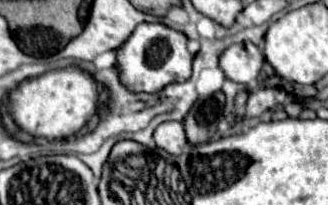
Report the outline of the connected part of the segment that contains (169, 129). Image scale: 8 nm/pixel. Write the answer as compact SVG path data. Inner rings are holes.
M176 120L162 122L154 132L154 140L156 140L158 148L164 148L170 154L182 154L192 148L192 144L186 140L184 124L176 122Z

